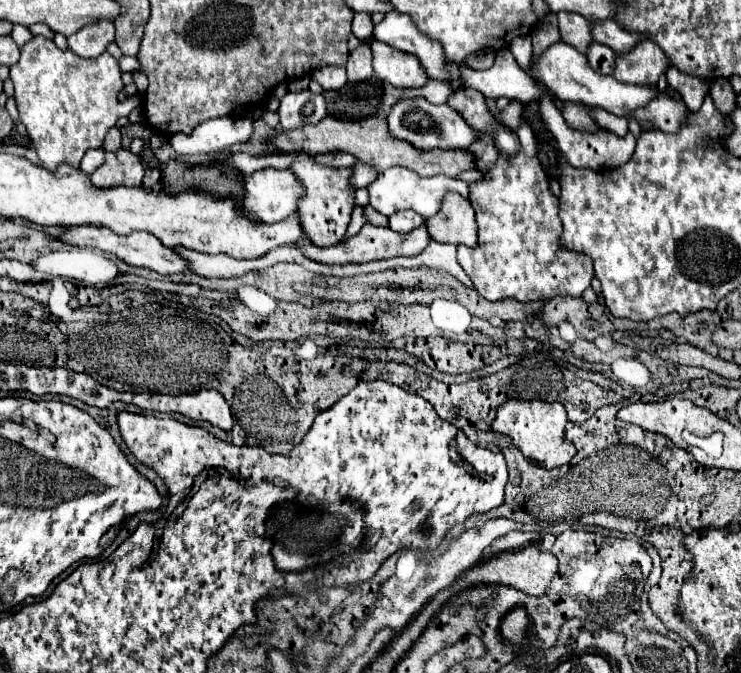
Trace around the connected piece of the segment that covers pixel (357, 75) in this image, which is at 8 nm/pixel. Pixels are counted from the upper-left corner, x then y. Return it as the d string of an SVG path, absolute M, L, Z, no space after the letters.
M361 42L359 48L355 48L349 54L347 62L347 80L349 82L361 82L369 80L373 76L373 66L371 66L371 48L367 42Z

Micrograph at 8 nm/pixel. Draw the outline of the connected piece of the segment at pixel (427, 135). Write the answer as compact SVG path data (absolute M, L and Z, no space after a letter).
M415 98L415 100L399 100L389 118L389 130L395 138L403 138L407 142L411 142L417 148L423 150L433 150L433 148L465 148L467 144L471 144L475 140L475 132L473 128L461 118L461 114L457 110L453 110L447 104L429 104L425 98Z

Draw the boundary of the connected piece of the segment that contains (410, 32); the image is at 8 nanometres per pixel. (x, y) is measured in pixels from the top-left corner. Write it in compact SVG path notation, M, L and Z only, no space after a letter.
M389 12L389 14L375 26L373 34L375 34L381 42L385 42L385 44L389 44L389 46L393 46L393 48L397 48L397 50L403 50L403 52L407 52L407 54L415 54L417 60L421 62L421 66L425 68L429 80L447 82L453 92L459 90L459 88L463 88L465 82L463 82L463 78L461 78L459 64L453 62L453 60L449 60L449 58L445 56L445 52L443 52L443 46L441 46L437 40L429 38L427 34L423 34L423 32L413 24L413 20L411 20L407 14Z

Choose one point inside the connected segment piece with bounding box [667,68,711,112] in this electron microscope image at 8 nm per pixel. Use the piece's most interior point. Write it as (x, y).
(693, 91)

